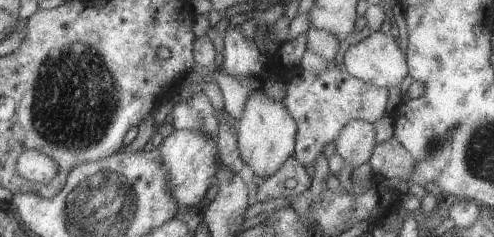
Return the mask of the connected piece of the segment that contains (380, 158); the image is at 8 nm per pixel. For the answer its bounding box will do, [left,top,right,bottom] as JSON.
[368,136,416,179]

